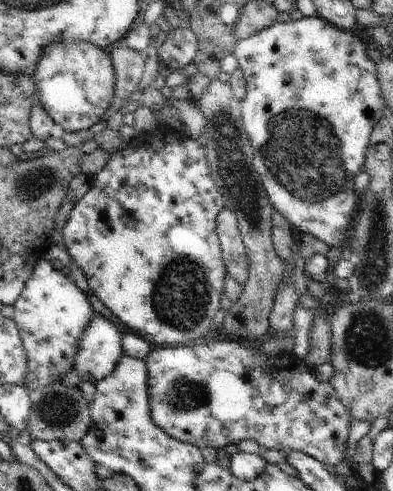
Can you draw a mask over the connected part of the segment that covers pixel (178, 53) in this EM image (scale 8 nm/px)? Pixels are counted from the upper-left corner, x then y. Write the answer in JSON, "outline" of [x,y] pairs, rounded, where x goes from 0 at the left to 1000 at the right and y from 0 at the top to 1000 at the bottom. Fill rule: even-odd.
{"outline":[[[455,53],[435,59],[399,106],[427,147],[476,136],[496,120],[501,102],[504,79],[491,61],[481,53]]]}

